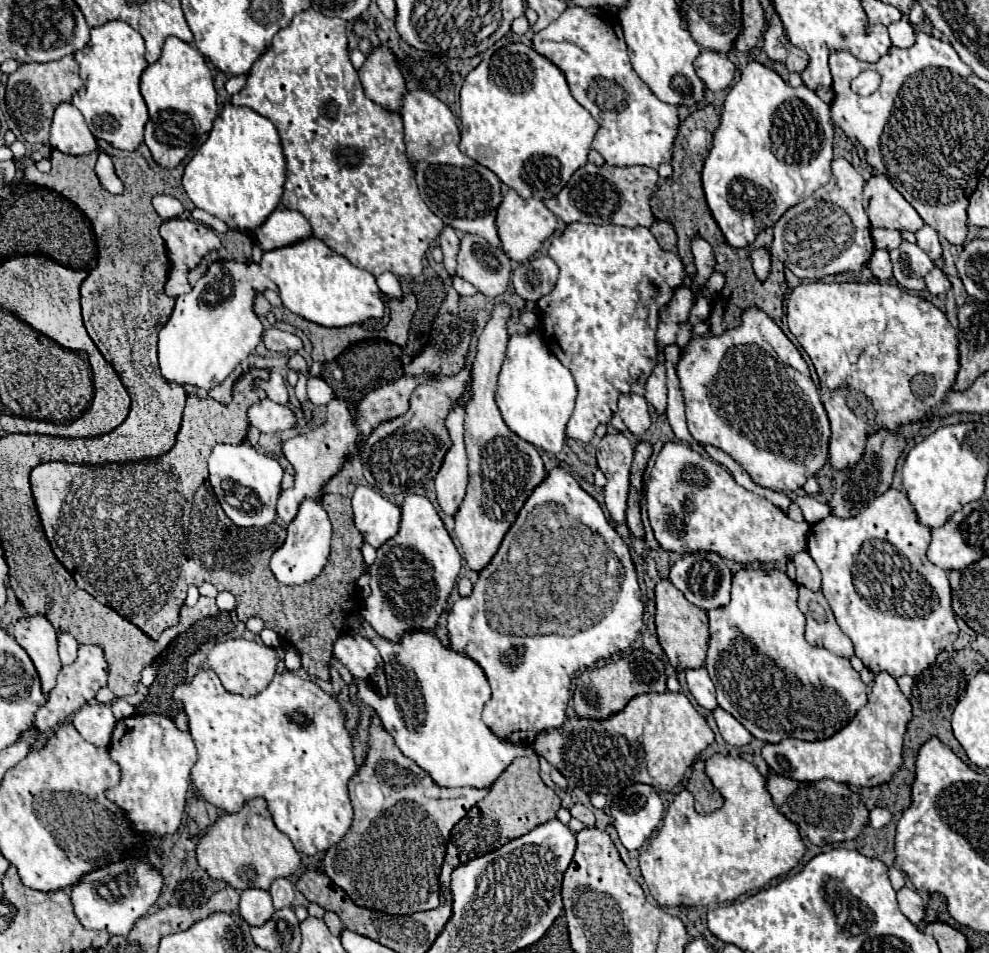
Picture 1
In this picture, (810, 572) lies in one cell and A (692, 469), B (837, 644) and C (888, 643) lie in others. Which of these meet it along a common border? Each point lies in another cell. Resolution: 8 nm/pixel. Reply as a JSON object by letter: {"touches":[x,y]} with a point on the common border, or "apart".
{"A":{"touches":[798,552]},"B":{"touches":[808,587]},"C":{"touches":[817,567]}}

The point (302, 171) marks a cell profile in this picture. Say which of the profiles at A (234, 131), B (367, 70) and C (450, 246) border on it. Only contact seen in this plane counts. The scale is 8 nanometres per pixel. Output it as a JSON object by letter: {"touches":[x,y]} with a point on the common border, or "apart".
{"A":{"touches":[278,134]},"B":{"touches":[371,98]},"C":{"touches":[440,233]}}

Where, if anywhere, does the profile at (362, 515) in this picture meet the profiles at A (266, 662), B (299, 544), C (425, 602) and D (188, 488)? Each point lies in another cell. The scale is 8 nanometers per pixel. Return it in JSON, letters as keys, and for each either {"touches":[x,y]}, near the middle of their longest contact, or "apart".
{"A":"apart","B":"apart","C":{"touches":[398,529]},"D":{"touches":[353,521]}}

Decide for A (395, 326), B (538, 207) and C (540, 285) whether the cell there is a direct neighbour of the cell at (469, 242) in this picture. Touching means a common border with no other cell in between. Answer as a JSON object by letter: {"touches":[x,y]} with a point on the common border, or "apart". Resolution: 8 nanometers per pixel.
{"A":"apart","B":{"touches":[506,255]},"C":{"touches":[510,274]}}

